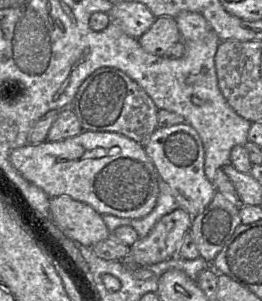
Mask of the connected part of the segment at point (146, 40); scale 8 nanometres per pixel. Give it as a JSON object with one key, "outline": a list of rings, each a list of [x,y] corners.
{"outline":[[[168,16],[156,18],[152,26],[138,38],[141,47],[155,56],[163,56],[170,47],[180,40],[175,18]]]}

